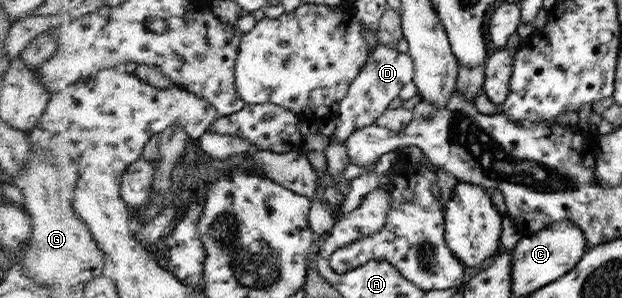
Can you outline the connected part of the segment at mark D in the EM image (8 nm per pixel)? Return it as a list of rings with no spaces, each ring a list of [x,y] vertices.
[[[377,41],[375,50],[367,60],[367,64],[362,68],[355,82],[351,84],[343,102],[340,103],[334,118],[336,130],[331,137],[342,143],[354,131],[375,124],[378,117],[385,113],[390,102],[399,97],[400,91],[408,83],[413,82],[414,77],[414,63],[410,56],[400,54],[396,48],[380,45],[380,41]]]

